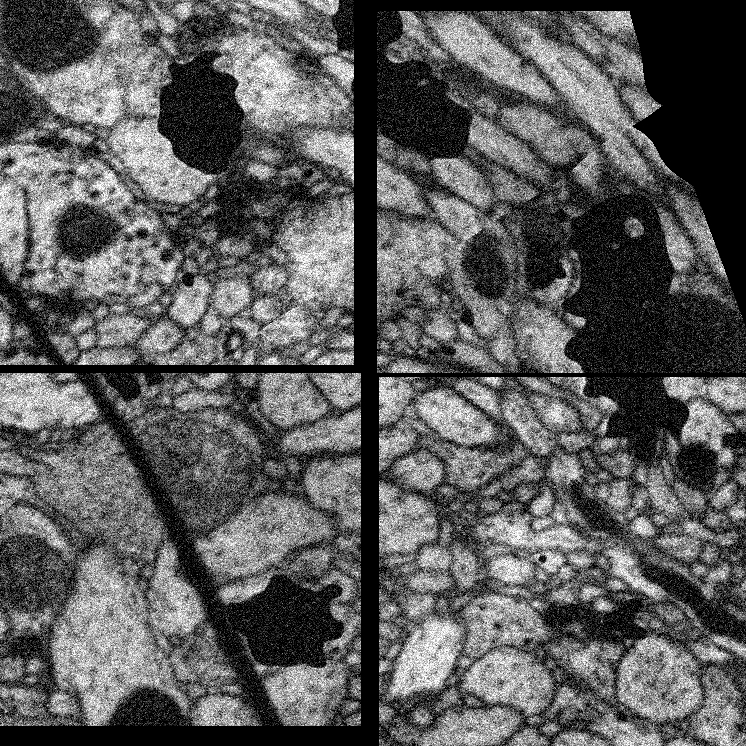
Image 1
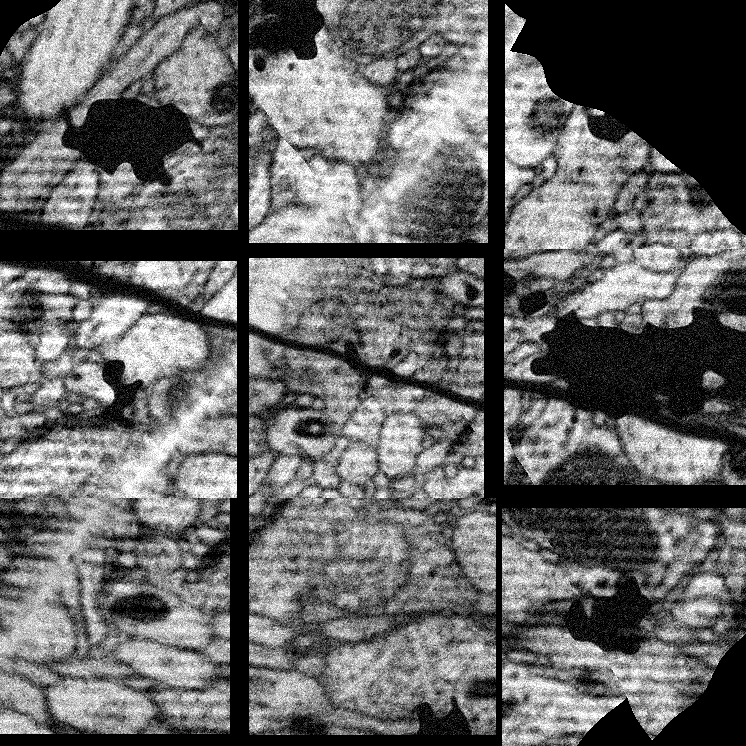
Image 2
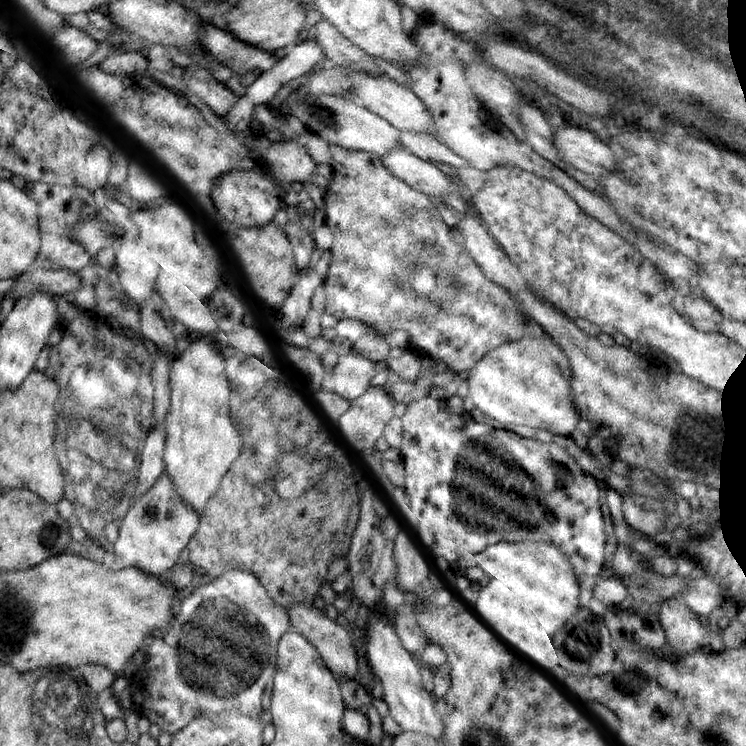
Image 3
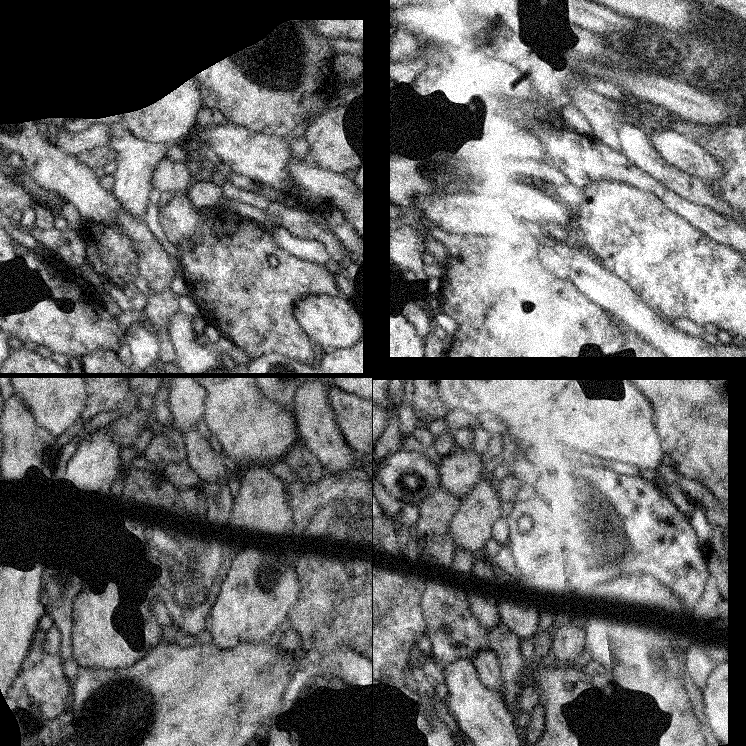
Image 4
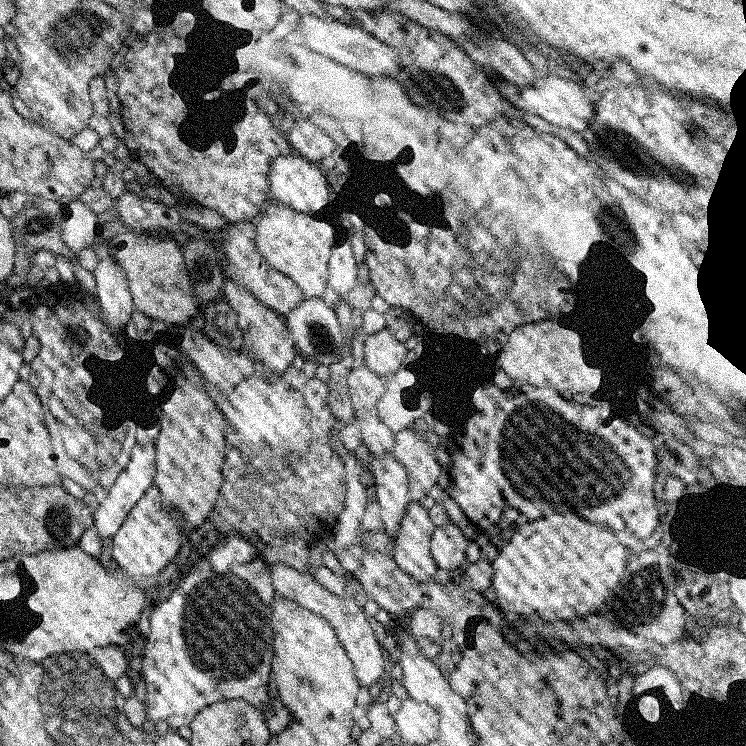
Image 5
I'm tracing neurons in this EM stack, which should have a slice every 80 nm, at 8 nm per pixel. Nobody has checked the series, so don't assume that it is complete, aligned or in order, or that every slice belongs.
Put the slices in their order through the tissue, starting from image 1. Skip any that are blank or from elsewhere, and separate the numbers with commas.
1, 4, 3, 2, 5

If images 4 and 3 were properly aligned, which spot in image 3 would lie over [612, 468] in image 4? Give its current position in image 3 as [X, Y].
[526, 432]

